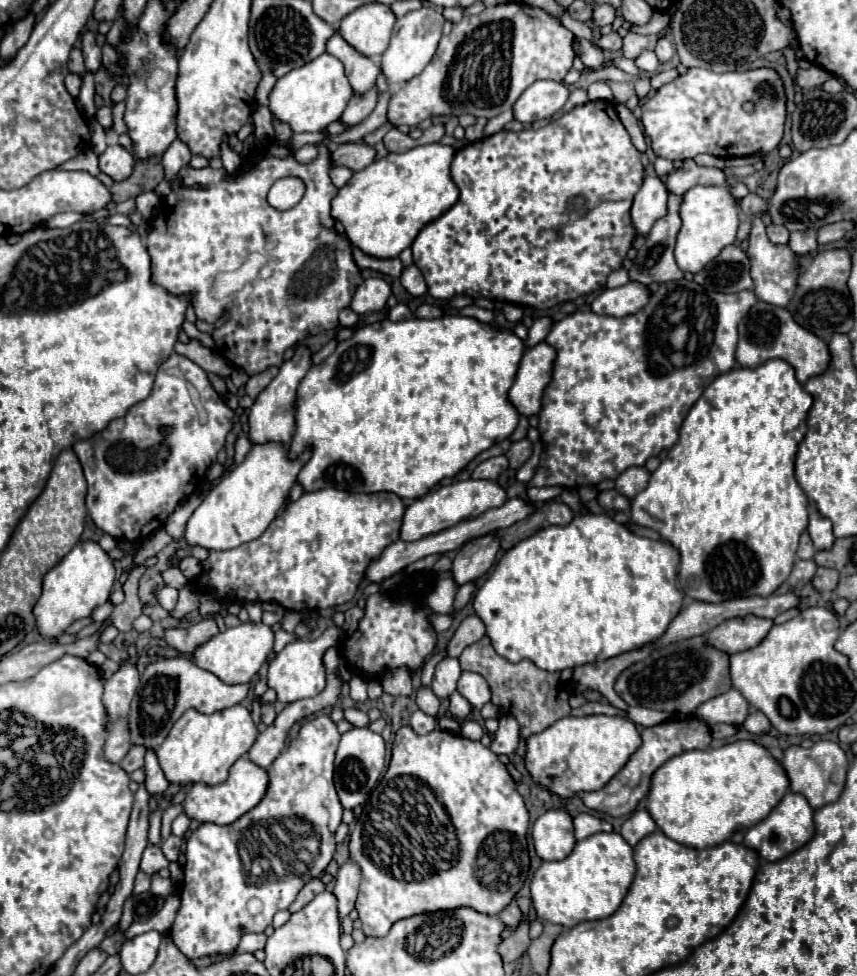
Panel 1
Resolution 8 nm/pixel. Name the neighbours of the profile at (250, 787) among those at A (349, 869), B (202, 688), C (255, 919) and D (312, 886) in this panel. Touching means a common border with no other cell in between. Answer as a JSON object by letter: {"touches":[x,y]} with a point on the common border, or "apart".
{"A":"apart","B":"apart","C":{"touches":[244,812]},"D":"apart"}

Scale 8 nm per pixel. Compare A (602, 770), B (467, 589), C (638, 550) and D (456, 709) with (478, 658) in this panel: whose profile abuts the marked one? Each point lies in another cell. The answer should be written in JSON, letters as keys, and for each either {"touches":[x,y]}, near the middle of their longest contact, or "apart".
{"A":{"touches":[547,727]},"B":"apart","C":{"touches":[518,660]},"D":"apart"}

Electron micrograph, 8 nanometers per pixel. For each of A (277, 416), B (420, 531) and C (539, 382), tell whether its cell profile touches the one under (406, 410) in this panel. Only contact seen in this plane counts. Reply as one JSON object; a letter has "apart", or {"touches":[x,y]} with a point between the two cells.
{"A":{"touches":[295,404]},"B":{"touches":[424,494]},"C":{"touches":[513,383]}}

